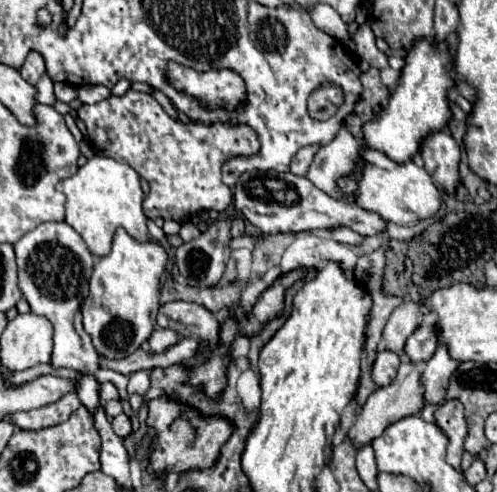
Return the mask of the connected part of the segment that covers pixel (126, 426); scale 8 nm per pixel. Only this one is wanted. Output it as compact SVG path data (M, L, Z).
M118 415L118 417L114 417L112 419L112 429L114 429L114 433L118 435L118 437L126 437L126 435L130 435L130 431L132 431L132 423L130 423L130 419L128 419L128 415Z

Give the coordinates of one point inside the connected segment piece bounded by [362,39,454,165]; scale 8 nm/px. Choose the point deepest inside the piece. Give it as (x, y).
(419, 106)

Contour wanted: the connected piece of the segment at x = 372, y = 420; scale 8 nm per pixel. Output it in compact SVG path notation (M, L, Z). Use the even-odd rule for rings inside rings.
M404 361L398 369L398 377L394 379L392 385L388 387L380 387L378 391L374 391L362 413L358 415L356 419L356 425L352 425L350 429L350 439L354 439L354 447L362 447L366 443L370 443L372 439L376 439L378 435L382 435L382 431L390 425L390 423L396 423L398 419L402 417L410 417L410 415L416 415L424 409L424 391L422 391L422 381L420 381L420 365L412 363L412 361Z

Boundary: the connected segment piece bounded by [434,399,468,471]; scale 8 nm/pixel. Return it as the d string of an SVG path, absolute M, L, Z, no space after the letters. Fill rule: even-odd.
M446 399L434 411L436 425L448 437L448 457L446 461L460 471L460 459L464 451L464 439L468 435L468 425L464 417L464 405L458 399Z

